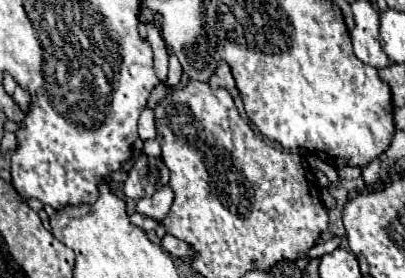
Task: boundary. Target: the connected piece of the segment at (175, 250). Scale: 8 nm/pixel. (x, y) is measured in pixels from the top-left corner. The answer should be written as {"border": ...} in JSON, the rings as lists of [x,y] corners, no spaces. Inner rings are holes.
{"border":[[[165,235],[161,239],[161,245],[163,245],[165,251],[169,251],[173,257],[179,257],[179,259],[195,255],[195,249],[189,243],[185,243],[185,241],[181,241],[181,239],[173,237],[173,235]]]}

